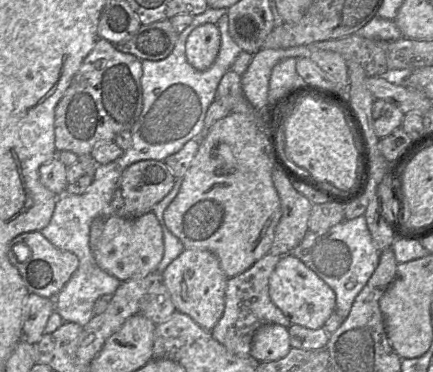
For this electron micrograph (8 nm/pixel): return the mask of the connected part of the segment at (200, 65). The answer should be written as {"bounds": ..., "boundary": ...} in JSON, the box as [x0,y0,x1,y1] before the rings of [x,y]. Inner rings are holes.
{"bounds":[185,23,221,71],"boundary":[[[205,23],[196,27],[187,37],[185,56],[198,71],[208,70],[217,58],[221,36],[216,24]]]}

